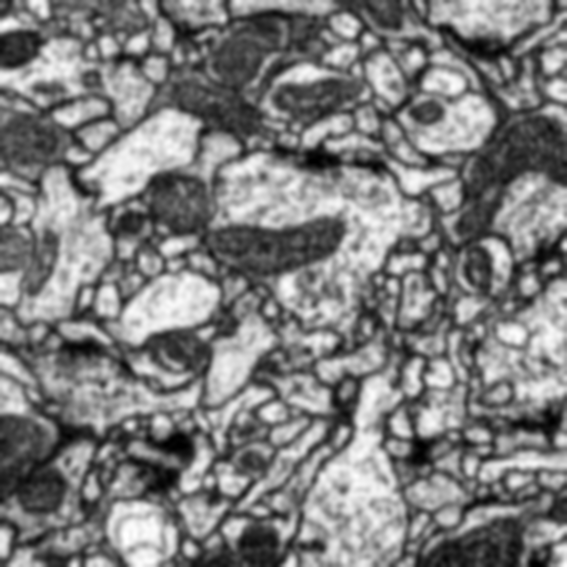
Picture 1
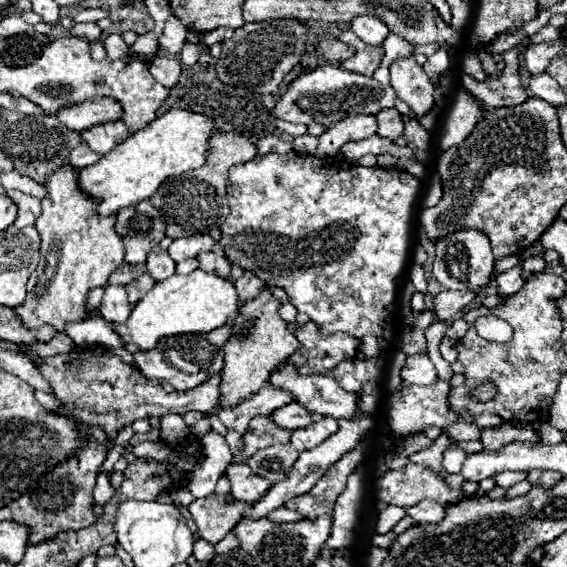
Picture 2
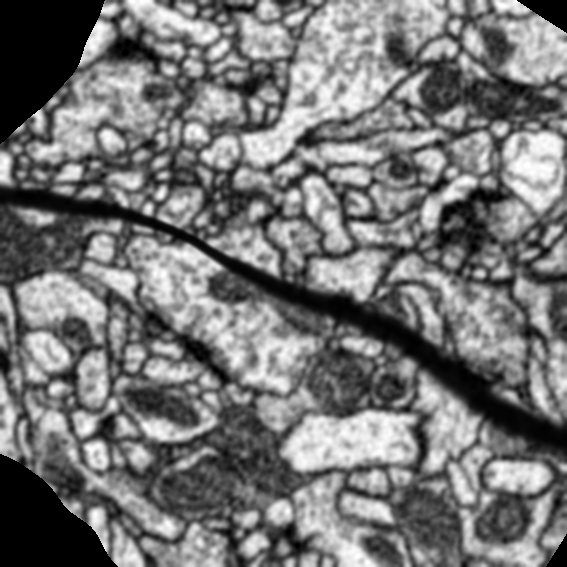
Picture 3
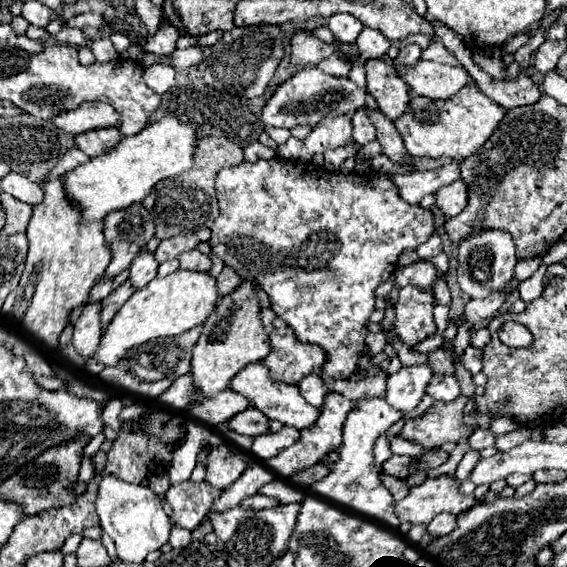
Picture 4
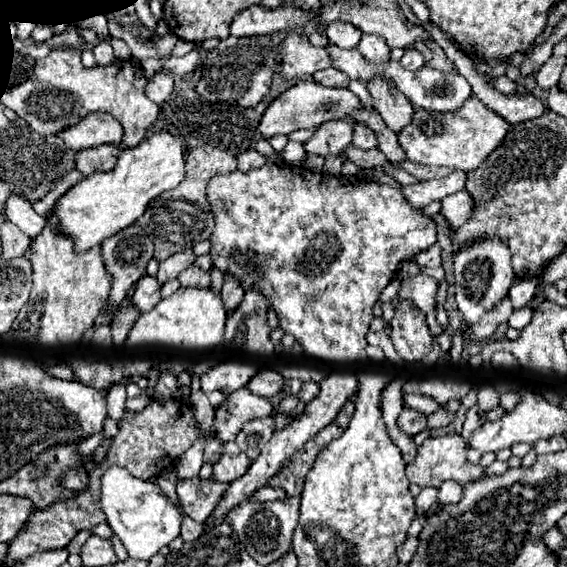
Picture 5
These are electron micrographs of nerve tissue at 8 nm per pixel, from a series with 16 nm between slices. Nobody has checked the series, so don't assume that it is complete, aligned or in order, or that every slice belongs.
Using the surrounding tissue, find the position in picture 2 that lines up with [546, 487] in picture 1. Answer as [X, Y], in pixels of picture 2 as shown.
[538, 486]

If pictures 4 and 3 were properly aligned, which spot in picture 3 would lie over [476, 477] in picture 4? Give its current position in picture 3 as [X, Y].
[216, 35]

